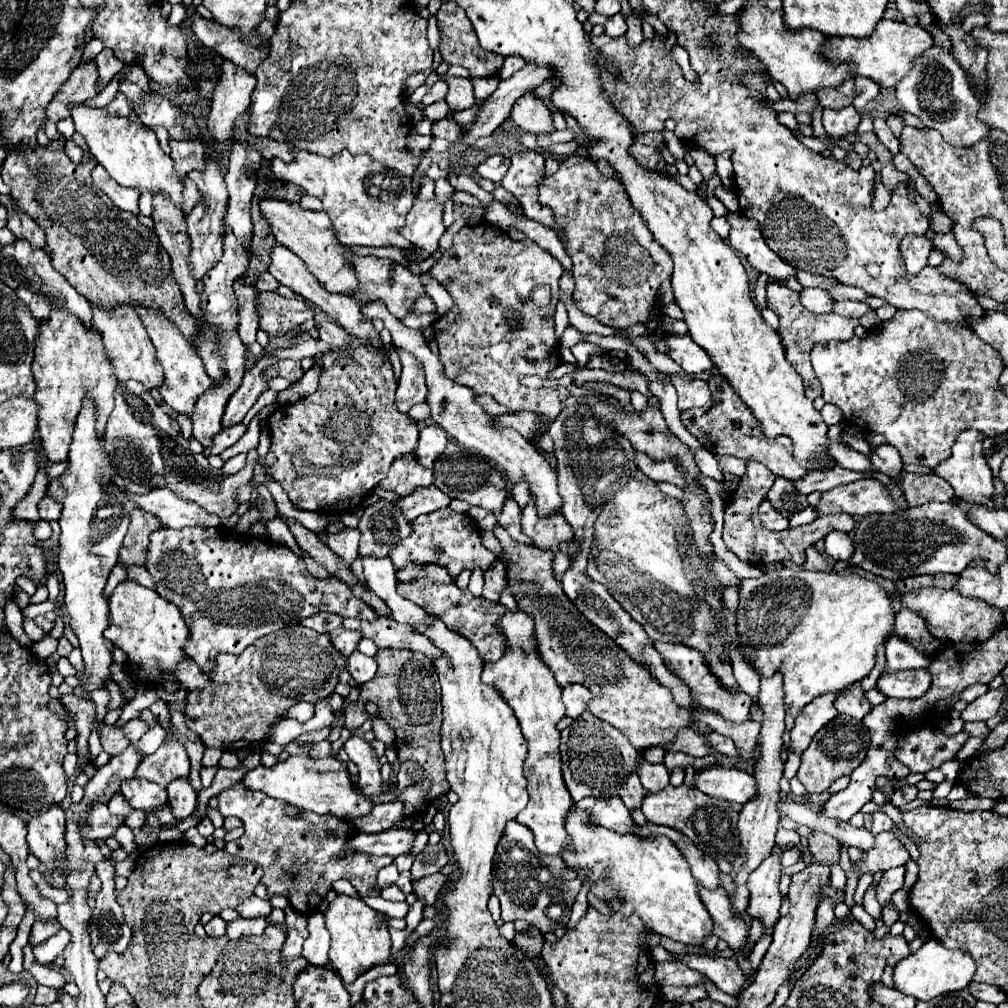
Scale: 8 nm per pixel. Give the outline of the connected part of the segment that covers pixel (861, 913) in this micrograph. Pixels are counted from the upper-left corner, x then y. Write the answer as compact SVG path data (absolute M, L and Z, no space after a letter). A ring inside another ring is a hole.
M855 904L850 912L852 917L868 930L873 931L876 928L875 920L868 913L866 913L862 906Z

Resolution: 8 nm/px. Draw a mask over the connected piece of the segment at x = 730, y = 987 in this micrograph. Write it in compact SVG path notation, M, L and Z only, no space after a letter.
M672 953L674 959L686 963L690 969L708 977L720 991L728 995L738 995L746 987L746 977L738 969L734 959L718 955L694 955L694 953Z

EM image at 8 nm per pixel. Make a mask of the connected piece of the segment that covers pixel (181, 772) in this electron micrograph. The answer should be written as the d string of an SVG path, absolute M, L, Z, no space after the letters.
M168 735L168 739L160 745L160 749L154 755L148 755L142 759L142 763L138 765L136 777L154 781L162 787L166 787L174 779L188 777L190 763L188 763L184 743L170 739L170 737L172 735Z

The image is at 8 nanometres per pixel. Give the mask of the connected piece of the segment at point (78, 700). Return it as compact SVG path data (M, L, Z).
M62 695L62 703L66 709L74 713L74 723L76 723L76 747L78 747L78 757L88 757L88 735L94 725L94 703L86 697L76 697L76 695Z

